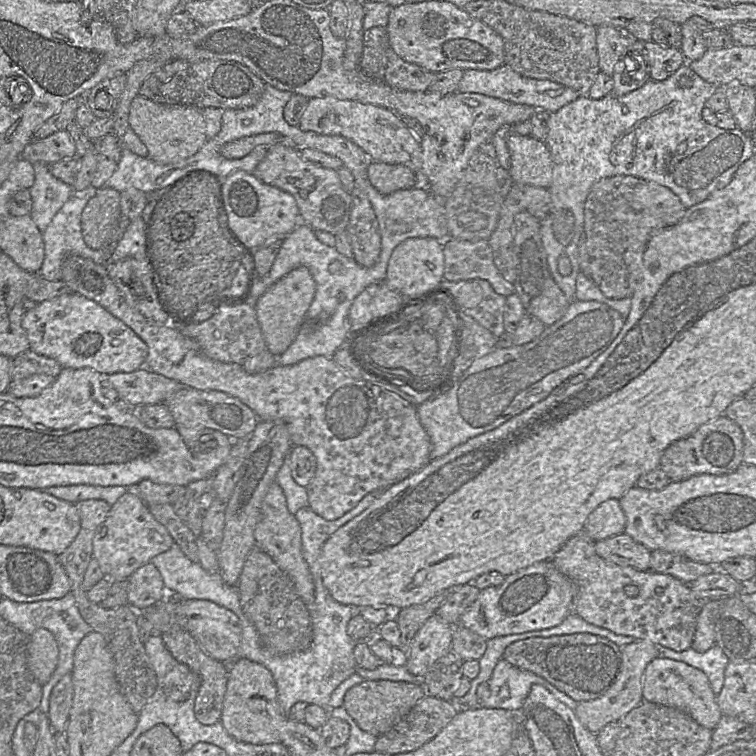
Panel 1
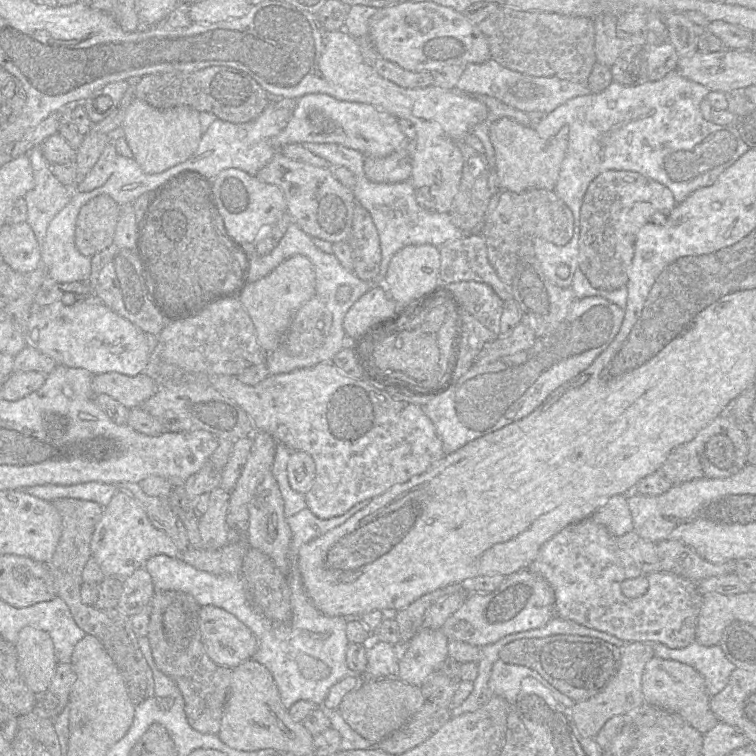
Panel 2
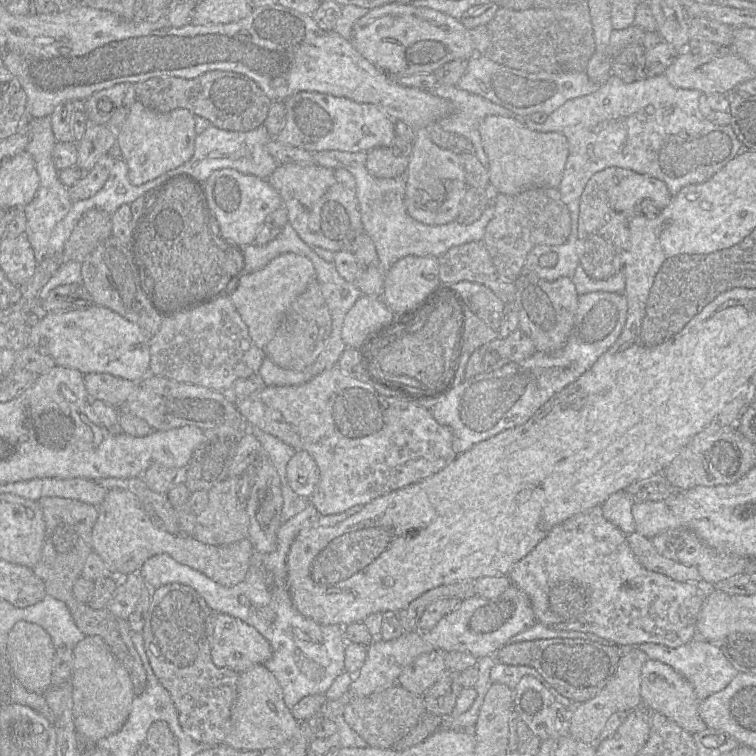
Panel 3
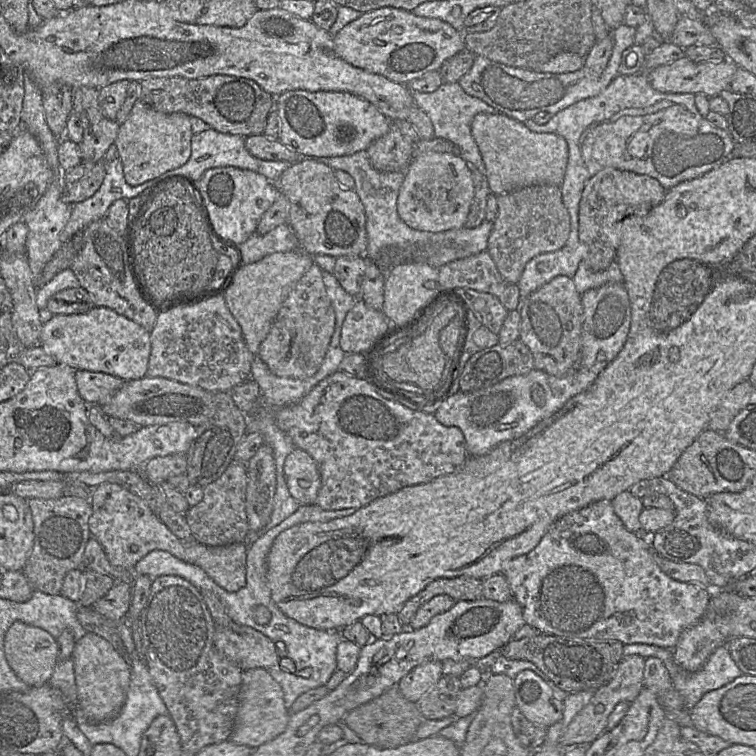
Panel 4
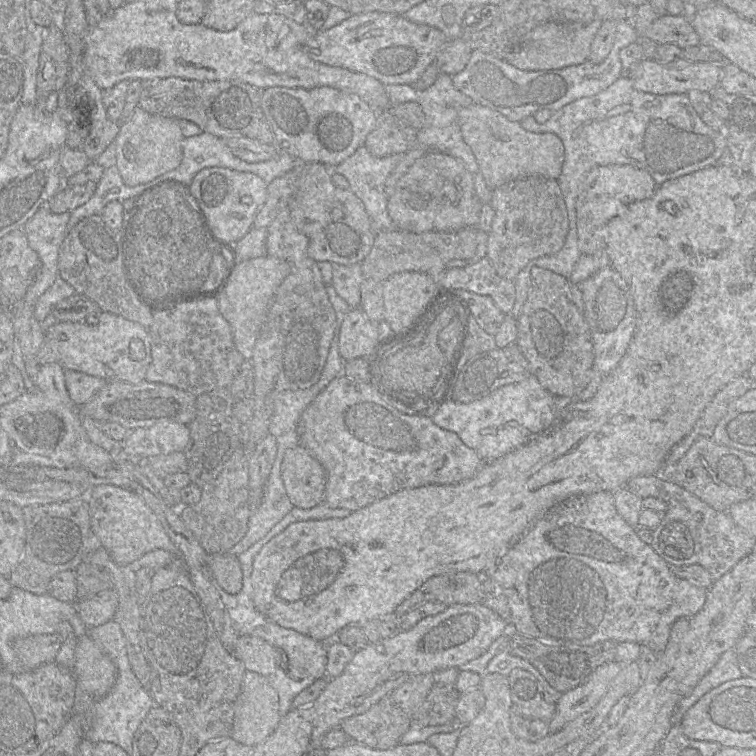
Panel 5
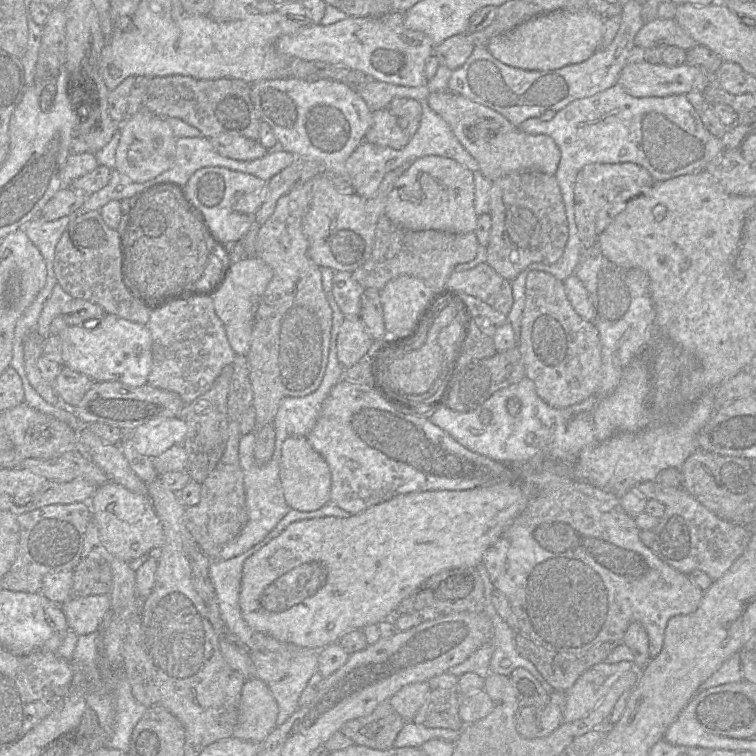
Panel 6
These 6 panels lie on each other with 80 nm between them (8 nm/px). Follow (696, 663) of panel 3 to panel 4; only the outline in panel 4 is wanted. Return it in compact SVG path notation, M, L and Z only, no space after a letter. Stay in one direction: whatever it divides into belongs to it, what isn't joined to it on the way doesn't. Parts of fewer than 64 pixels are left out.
M628 644L623 646L623 655L639 655L643 658L655 657L660 659L667 668L674 687L681 694L684 700L685 709L688 711L691 711L706 693L721 688L742 675L741 670L732 659L730 652L725 645L718 647L710 655L706 663L695 672L687 672L679 667L673 659L672 649L647 644Z

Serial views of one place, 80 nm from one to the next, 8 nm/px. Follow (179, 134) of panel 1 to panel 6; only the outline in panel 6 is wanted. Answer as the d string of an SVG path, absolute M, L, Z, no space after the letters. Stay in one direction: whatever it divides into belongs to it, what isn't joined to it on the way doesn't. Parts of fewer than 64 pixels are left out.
M139 110L126 119L120 130L120 139L115 152L115 169L133 182L145 182L171 168L175 160L177 137L163 117L146 110Z

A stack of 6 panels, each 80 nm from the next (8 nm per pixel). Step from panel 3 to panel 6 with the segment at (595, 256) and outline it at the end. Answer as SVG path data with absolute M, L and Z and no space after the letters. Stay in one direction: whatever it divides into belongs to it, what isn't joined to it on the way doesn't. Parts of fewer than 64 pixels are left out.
M591 163L577 174L574 186L575 221L583 249L597 245L598 237L626 203L648 190L654 179L647 169L631 163Z

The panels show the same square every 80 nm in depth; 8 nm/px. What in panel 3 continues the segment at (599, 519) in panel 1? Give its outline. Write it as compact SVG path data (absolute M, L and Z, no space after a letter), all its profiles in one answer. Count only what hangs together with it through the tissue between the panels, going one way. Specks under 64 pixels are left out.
M618 491L609 496L601 505L603 516L625 535L636 531L632 507L636 502L635 496L627 491Z

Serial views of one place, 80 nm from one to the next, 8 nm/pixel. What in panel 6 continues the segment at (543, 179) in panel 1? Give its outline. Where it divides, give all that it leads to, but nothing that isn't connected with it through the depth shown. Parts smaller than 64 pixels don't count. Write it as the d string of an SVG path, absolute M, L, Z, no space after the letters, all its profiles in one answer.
M451 91L430 93L428 104L449 124L460 143L477 160L481 173L491 182L512 172L556 173L561 153L550 136L527 134L500 113Z

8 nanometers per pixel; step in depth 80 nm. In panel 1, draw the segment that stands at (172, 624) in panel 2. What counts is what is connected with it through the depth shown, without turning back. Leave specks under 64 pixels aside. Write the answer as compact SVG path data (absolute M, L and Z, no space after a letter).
M170 629L161 636L166 648L180 663L187 665L201 679L201 685L194 704L194 714L198 722L211 726L220 720L229 677L229 665L209 657L196 640L184 629Z

